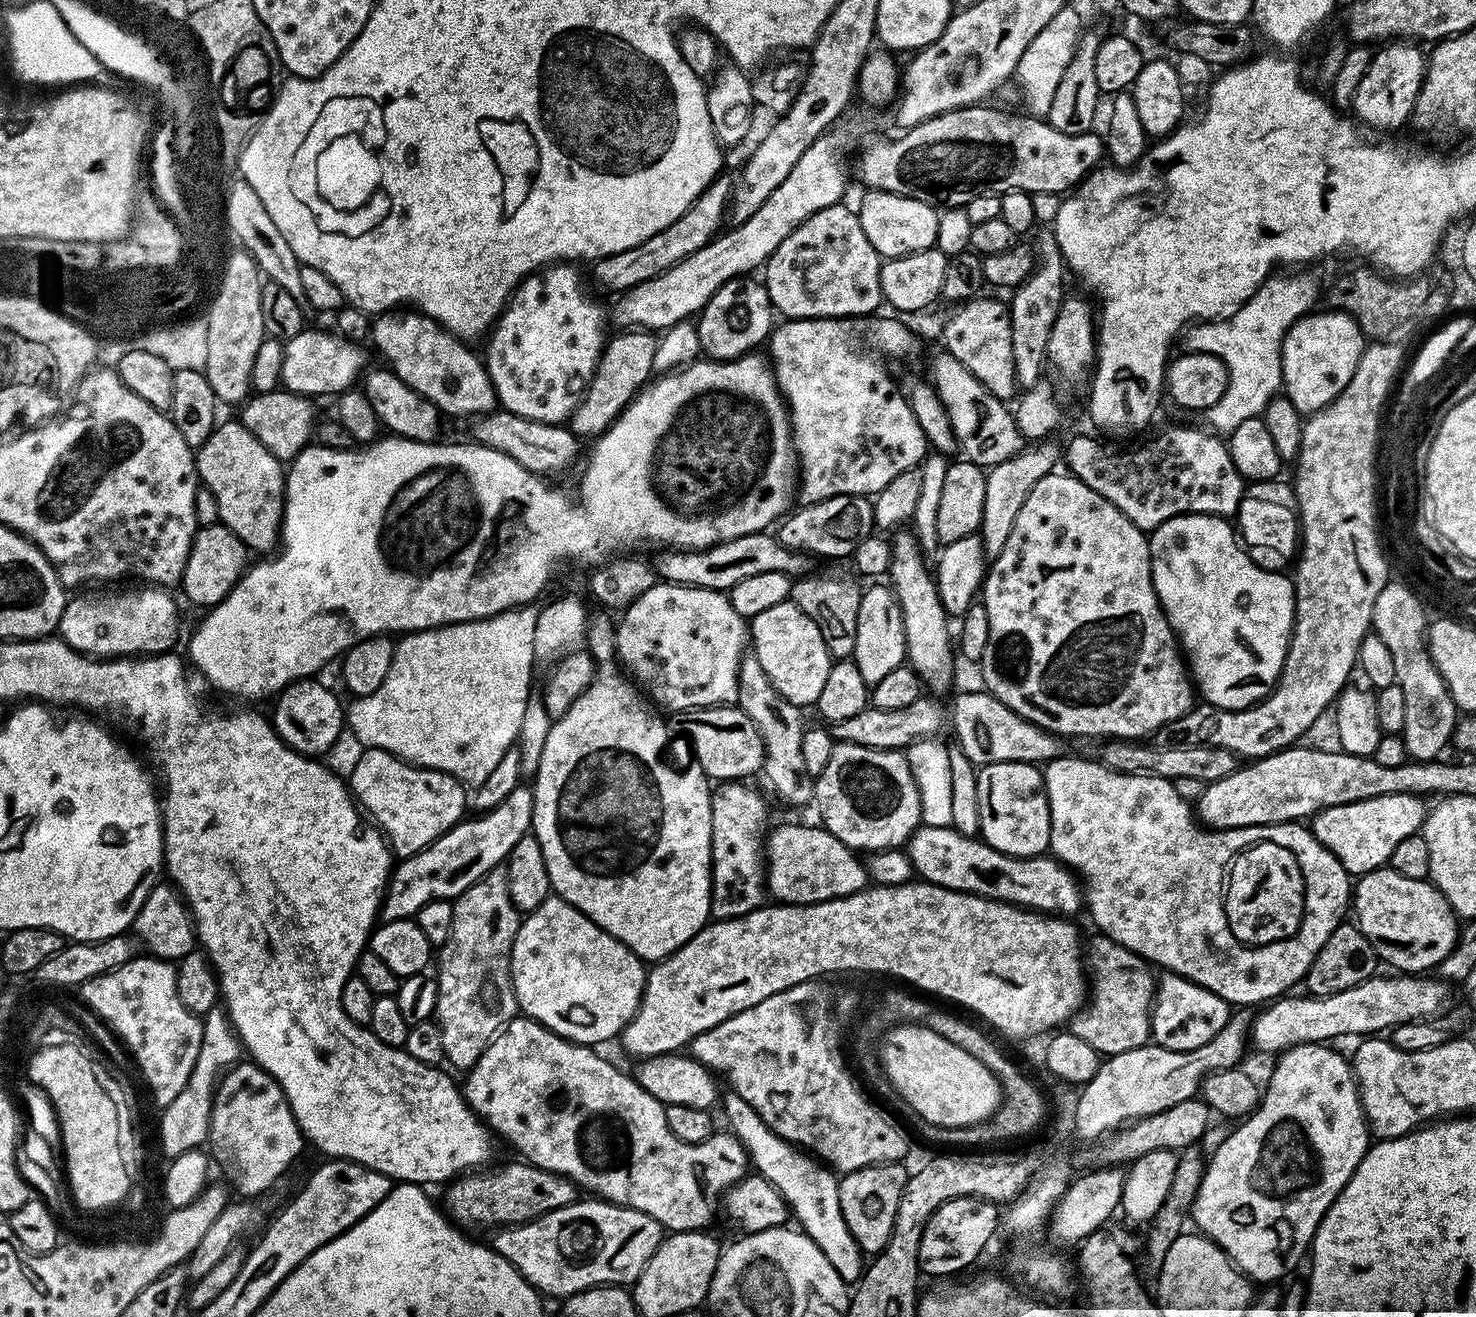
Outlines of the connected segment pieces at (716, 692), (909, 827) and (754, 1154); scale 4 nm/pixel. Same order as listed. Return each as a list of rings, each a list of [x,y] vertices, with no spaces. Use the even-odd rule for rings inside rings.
[[[657,582],[624,609],[619,618],[621,620],[616,624],[619,663],[626,669],[627,675],[647,693],[653,705],[661,704],[656,706],[668,708],[667,711],[673,713],[737,703],[738,670],[750,644],[750,628],[745,617],[740,616],[723,591]]]
[[[847,742],[833,743],[826,770],[822,770],[822,774],[814,780],[814,804],[820,807],[819,823],[848,848],[864,854],[888,848],[903,849],[922,824],[918,786],[914,782],[907,755],[900,750],[878,750]]]
[[[729,1091],[723,1097],[722,1108],[723,1104],[724,1116],[729,1124],[727,1127],[731,1135],[739,1138],[740,1143],[747,1148],[751,1167],[779,1190],[788,1203],[789,1213],[797,1220],[795,1223],[816,1243],[818,1250],[826,1254],[830,1266],[838,1270],[844,1281],[859,1281],[866,1267],[866,1256],[842,1218],[842,1206],[838,1202],[840,1181],[837,1173],[821,1163],[817,1157],[801,1150],[795,1143],[783,1140],[761,1118],[758,1110],[754,1110],[754,1106],[750,1106],[750,1102],[743,1100],[738,1093]]]

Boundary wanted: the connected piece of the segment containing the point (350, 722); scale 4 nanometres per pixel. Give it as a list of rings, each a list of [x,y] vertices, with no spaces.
[[[532,606],[523,608],[511,608],[505,612],[500,612],[490,618],[481,620],[471,620],[461,624],[444,624],[440,628],[428,628],[424,632],[410,632],[401,635],[395,641],[396,653],[394,662],[390,662],[390,671],[386,674],[386,679],[374,694],[361,696],[353,699],[346,708],[346,724],[356,735],[356,740],[360,746],[369,748],[381,748],[390,754],[399,756],[400,759],[408,761],[410,764],[417,764],[420,768],[433,768],[439,772],[448,772],[455,780],[459,780],[465,786],[479,786],[490,778],[490,770],[498,766],[498,761],[506,750],[510,750],[519,741],[520,727],[522,726],[522,714],[526,714],[532,692],[532,664],[537,663],[534,654],[534,626],[536,625],[537,609]]]

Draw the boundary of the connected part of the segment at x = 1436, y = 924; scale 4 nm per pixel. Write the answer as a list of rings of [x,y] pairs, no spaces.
[[[1376,868],[1365,872],[1353,885],[1352,908],[1355,923],[1374,946],[1377,957],[1402,974],[1424,974],[1426,970],[1439,967],[1439,964],[1454,948],[1460,931],[1460,922],[1449,906],[1448,899],[1428,880],[1405,878],[1393,868]]]

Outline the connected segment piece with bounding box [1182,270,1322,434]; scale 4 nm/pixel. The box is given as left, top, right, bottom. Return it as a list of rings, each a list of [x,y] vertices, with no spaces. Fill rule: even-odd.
[[[1296,270],[1293,276],[1269,275],[1263,286],[1234,315],[1225,320],[1193,323],[1183,333],[1182,340],[1188,343],[1187,351],[1217,356],[1228,371],[1228,385],[1222,398],[1202,412],[1213,433],[1231,434],[1242,426],[1242,422],[1255,416],[1263,417],[1266,405],[1281,391],[1283,340],[1296,322],[1317,307],[1316,299],[1322,296],[1319,278],[1308,271],[1312,270]]]

